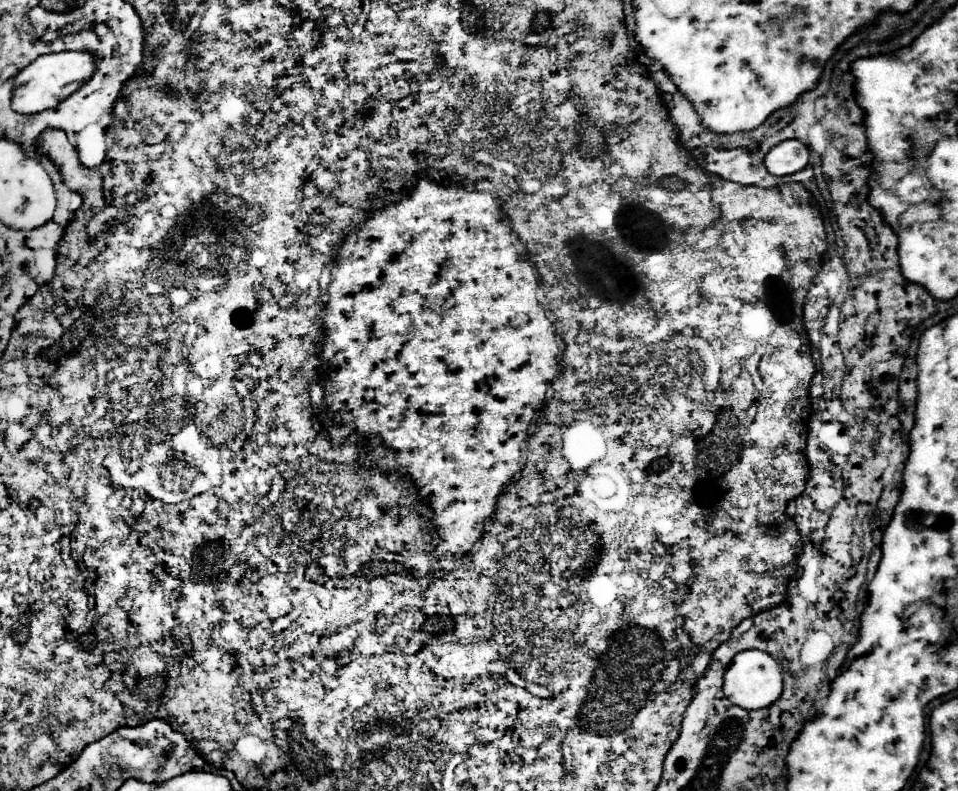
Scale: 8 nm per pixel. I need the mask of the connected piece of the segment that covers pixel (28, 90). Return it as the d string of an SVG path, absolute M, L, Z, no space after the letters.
M62 51L62 53L42 55L14 77L12 109L20 115L34 115L52 109L60 101L70 97L76 89L80 89L92 77L92 73L94 73L94 61L90 53Z

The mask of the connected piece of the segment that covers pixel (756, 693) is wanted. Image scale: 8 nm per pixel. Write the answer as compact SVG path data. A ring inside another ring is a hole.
M748 649L748 651L740 651L730 667L724 673L724 695L730 703L742 707L742 709L762 709L772 705L780 695L782 695L782 673L780 673L780 665L776 663L776 659L772 659L768 653L764 651L756 651L756 649Z

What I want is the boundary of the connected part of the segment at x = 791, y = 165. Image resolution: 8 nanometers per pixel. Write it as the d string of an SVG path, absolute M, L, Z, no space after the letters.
M798 139L778 143L768 151L764 159L766 169L778 177L802 171L808 163L810 163L810 149Z

